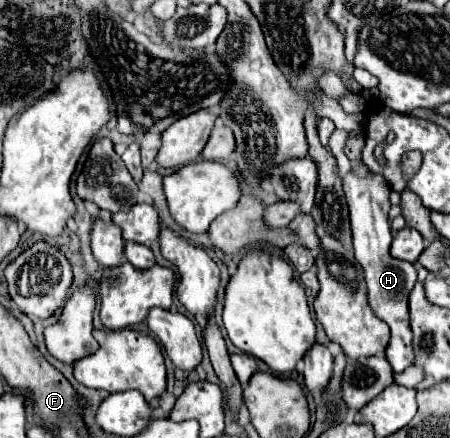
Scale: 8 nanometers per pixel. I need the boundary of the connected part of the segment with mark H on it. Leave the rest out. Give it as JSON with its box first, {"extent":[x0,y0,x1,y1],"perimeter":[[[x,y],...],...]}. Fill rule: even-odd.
{"extent":[344,172,416,372],"perimeter":[[[352,172],[344,178],[344,194],[350,208],[350,224],[352,224],[352,240],[356,260],[364,270],[364,280],[368,286],[368,300],[378,318],[382,318],[390,326],[390,342],[386,346],[386,360],[390,362],[394,372],[402,372],[412,366],[412,330],[408,324],[408,296],[416,282],[416,270],[410,262],[400,262],[390,256],[388,248],[392,242],[390,222],[388,222],[388,184],[382,176],[372,174],[370,180],[360,180]]]}

